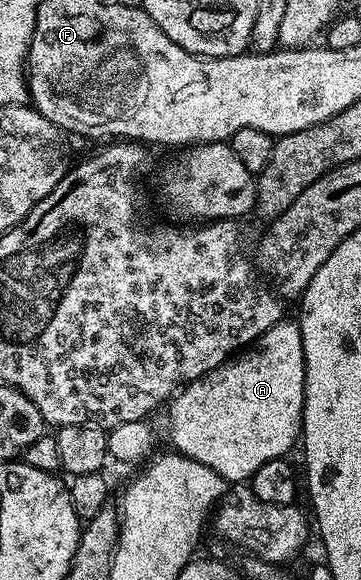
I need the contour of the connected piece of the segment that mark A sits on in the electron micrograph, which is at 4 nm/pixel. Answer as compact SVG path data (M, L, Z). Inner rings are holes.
M282 322L271 326L258 340L253 341L252 345L240 354L220 364L218 368L212 368L206 376L200 380L191 380L184 385L172 397L169 408L169 440L176 451L182 453L192 460L201 460L203 466L216 468L219 475L226 478L252 478L255 470L263 466L265 460L280 460L285 451L288 450L289 444L298 443L299 440L299 421L303 418L303 406L305 405L305 359L303 358L303 338L296 323L288 324Z

